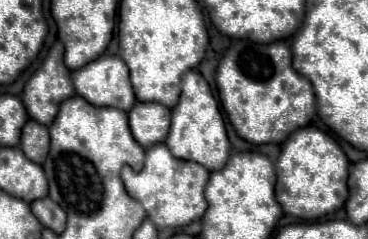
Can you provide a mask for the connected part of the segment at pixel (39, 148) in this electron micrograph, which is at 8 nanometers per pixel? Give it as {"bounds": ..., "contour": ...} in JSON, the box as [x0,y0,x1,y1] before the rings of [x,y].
{"bounds":[21,119,49,163],"contour":[[[29,119],[23,127],[21,149],[35,163],[43,163],[49,153],[49,129],[45,125],[33,123],[33,119]]]}

